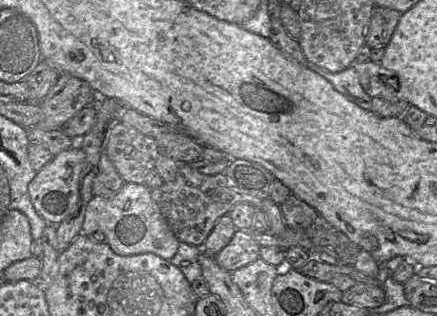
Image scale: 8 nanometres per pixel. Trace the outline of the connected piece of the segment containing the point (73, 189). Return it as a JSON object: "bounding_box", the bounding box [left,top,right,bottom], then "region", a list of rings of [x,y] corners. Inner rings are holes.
{"bounding_box":[28,148,85,225],"region":[[[70,148],[55,155],[39,170],[28,185],[31,202],[47,225],[58,225],[68,217],[79,200],[80,173],[83,169],[85,153],[81,148]]]}

